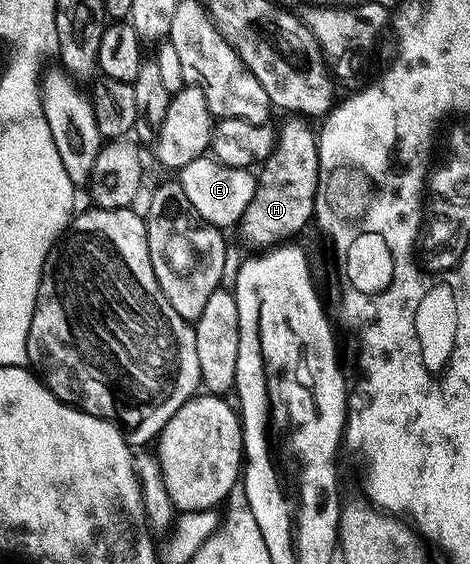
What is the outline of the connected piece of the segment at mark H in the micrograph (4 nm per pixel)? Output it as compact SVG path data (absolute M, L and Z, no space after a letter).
M291 116L283 127L278 127L275 147L271 155L261 164L263 171L258 171L253 200L249 208L245 208L241 229L251 242L256 242L259 248L274 248L286 243L294 234L299 234L312 221L315 213L315 189L319 179L319 140L312 123L303 116Z

